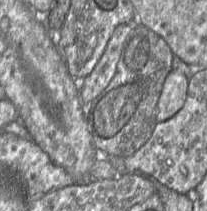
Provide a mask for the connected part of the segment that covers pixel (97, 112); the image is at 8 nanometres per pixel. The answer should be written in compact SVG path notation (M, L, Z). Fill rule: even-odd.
M135 22L122 49L116 73L108 86L90 103L83 104L83 113L94 146L115 157L130 157L150 138L157 122L157 104L164 81L173 69L174 54L166 41L146 26Z

